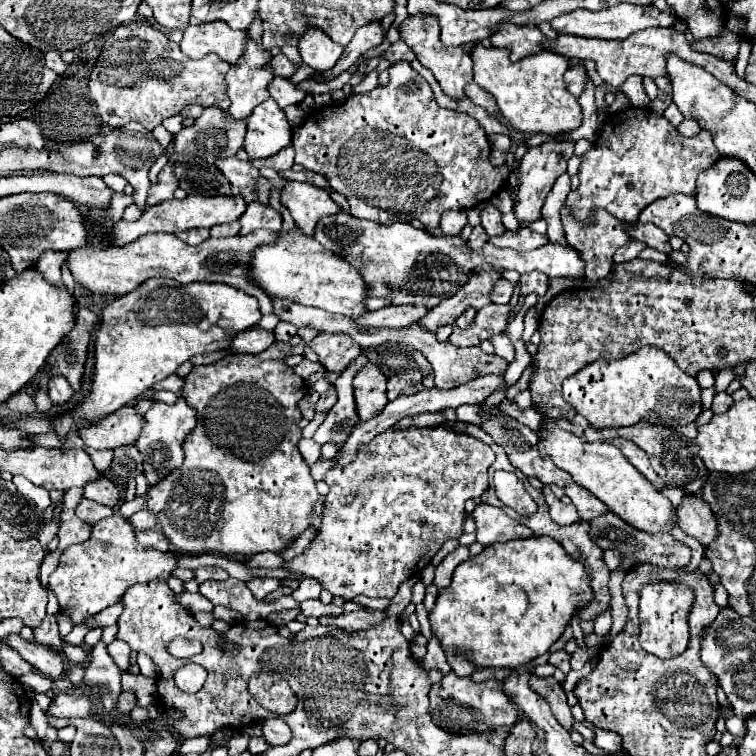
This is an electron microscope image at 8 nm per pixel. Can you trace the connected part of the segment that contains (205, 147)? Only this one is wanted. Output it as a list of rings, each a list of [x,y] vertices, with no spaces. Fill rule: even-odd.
[[[204,107],[202,115],[192,127],[184,127],[174,137],[174,149],[178,153],[192,153],[194,157],[204,157],[206,161],[216,161],[220,157],[232,157],[242,147],[246,135],[246,119],[232,119],[220,107]]]

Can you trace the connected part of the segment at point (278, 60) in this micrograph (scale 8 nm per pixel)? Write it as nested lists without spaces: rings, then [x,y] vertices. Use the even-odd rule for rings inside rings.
[[[282,53],[272,57],[272,67],[274,67],[274,73],[282,75],[282,77],[292,77],[296,71],[296,65],[292,65],[292,61]]]

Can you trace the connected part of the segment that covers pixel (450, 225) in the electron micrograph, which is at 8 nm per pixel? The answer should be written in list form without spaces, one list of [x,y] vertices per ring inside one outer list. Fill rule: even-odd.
[[[464,209],[444,211],[442,221],[440,221],[440,229],[442,229],[442,233],[452,235],[452,233],[460,233],[466,223],[468,223],[468,215],[466,215]]]

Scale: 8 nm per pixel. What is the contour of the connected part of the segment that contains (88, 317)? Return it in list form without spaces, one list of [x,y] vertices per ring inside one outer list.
[[[78,309],[76,327],[62,341],[64,349],[52,351],[52,357],[48,357],[48,361],[46,361],[48,377],[54,377],[54,375],[66,377],[70,387],[76,393],[82,389],[82,377],[84,377],[90,335],[92,335],[96,323],[98,323],[96,313],[92,313],[90,309]]]

